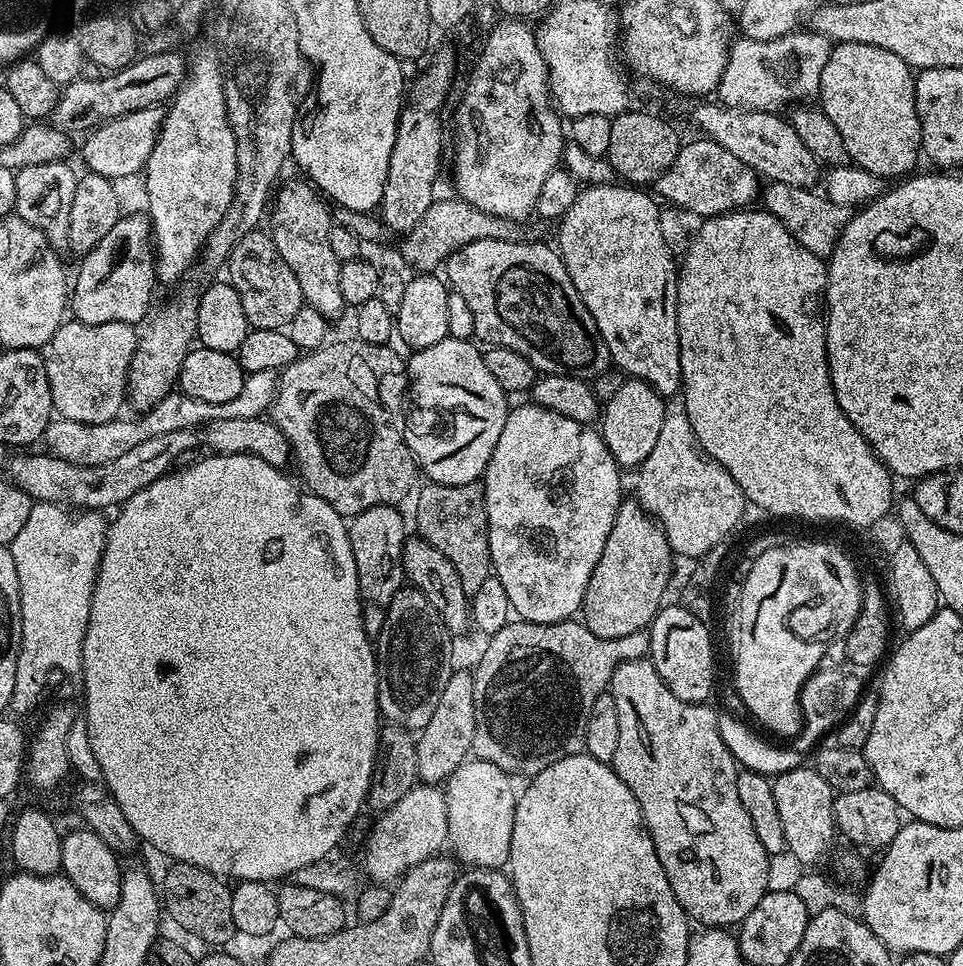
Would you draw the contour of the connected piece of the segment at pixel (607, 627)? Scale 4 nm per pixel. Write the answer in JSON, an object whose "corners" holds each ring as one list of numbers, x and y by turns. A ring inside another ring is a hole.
{"corners":[[621,499,610,538,606,538,606,546,602,546,602,558,598,558,598,566,594,566,594,574,590,574,590,582,586,586,582,623,598,634,598,638,626,638,626,634,645,631,665,603,664,591,672,576,672,560,674,553,656,517,651,516,639,500]]}

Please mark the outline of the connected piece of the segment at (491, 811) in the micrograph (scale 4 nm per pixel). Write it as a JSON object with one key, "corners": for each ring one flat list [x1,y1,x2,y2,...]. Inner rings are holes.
{"corners":[[470,758,456,768,445,781,444,793,447,804,448,842,453,846,455,857,467,867,503,869,509,860,510,840,513,837,514,810,517,791,512,786,509,773,494,763]]}

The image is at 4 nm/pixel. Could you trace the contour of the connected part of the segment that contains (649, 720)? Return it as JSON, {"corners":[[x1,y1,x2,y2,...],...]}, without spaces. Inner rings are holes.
{"corners":[[648,658,622,662,618,666,618,670,614,670,610,691,614,698,614,706,618,706,618,750,614,750,611,765,618,774,618,778,622,778,622,782,626,782,626,786,630,786,630,794,634,794,634,798,642,810,644,825,654,842,658,862,662,862,662,870,666,870,666,878,670,878,670,890,674,890,674,898,678,898,678,906,682,906,682,910,687,914,689,921,696,923,697,920,700,926,705,929,727,929,732,926,728,924,733,924,733,926,743,924,745,918,750,914,750,910,754,910,754,906,758,906,758,902,762,899,764,893,769,891,767,886,769,855,762,846,758,834,754,834,754,825,750,823,750,817,747,816,746,810,738,798,738,774,741,769,719,733,717,709,712,709,711,703,708,702,691,704,675,696,666,686,666,682,662,682,658,670,653,666,651,659]]}

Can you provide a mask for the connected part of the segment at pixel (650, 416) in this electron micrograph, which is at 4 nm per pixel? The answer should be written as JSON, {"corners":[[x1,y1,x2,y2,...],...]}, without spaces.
{"corners":[[625,378,614,398,610,398,602,408,598,421,598,431,603,436,610,454,621,469,639,469,646,458,650,458,650,450,658,442,658,434,662,430,662,422,666,415,665,397,660,396,649,384,641,380]]}

